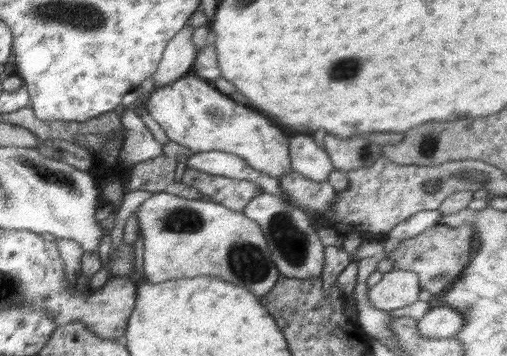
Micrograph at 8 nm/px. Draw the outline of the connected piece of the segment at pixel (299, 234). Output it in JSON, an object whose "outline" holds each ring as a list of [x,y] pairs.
{"outline":[[[263,191],[254,199],[250,199],[250,203],[242,209],[242,214],[258,222],[268,242],[270,257],[274,260],[280,275],[298,279],[322,277],[324,245],[318,238],[318,231],[312,228],[309,216],[302,209],[290,205],[277,195]]]}

